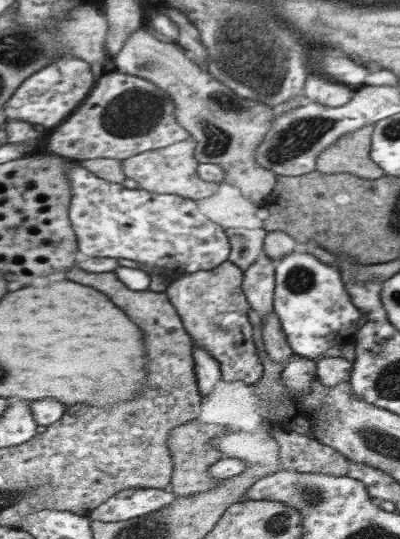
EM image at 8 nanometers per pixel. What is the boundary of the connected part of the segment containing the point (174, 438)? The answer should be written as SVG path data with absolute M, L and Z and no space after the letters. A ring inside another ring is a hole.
M197 419L173 428L169 434L169 450L172 452L175 468L173 481L169 489L179 498L200 495L214 486L214 480L208 478L208 468L221 459L221 451L213 446L213 441L228 434L223 425L199 423Z

